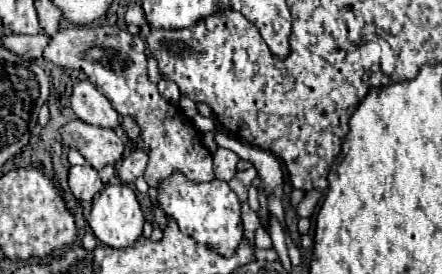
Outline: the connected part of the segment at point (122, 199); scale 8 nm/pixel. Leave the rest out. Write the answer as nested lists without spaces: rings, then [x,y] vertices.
[[[107,184],[103,188],[103,192],[99,192],[99,196],[93,200],[93,210],[91,210],[91,216],[89,216],[87,222],[93,230],[93,234],[105,246],[123,250],[123,248],[133,246],[137,242],[137,238],[141,238],[145,218],[143,218],[143,212],[139,208],[137,196],[135,196],[131,186],[127,186],[127,184]]]

